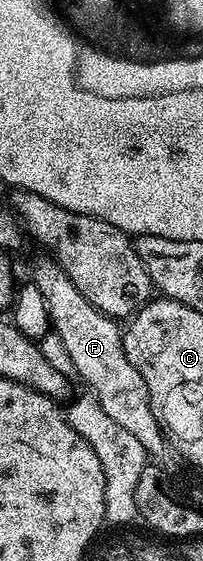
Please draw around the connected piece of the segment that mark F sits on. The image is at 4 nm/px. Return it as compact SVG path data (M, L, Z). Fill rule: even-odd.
M45 257L35 262L30 282L40 290L45 300L51 329L61 337L71 369L89 386L87 389L102 410L133 435L147 455L158 458L156 456L166 450L166 441L150 408L150 390L142 374L134 369L126 355L121 325L118 326L119 323L113 317L94 307L53 257Z

